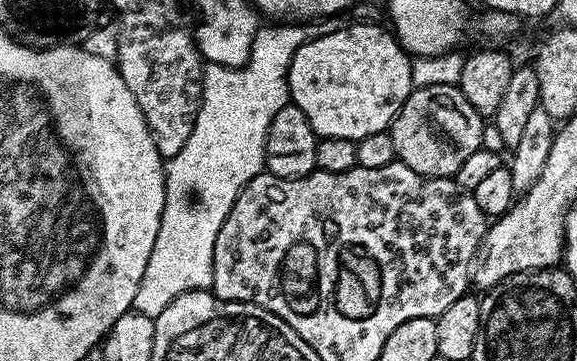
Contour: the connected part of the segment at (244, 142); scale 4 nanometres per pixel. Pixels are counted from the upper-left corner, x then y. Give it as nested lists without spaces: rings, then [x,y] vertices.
[[[284,20],[279,24],[261,25],[254,36],[254,44],[248,51],[245,66],[205,65],[202,70],[204,91],[200,93],[200,111],[194,120],[194,132],[190,140],[182,147],[178,156],[167,159],[164,168],[164,207],[162,220],[158,224],[158,237],[154,239],[154,248],[150,251],[150,261],[146,263],[146,272],[142,272],[142,284],[138,284],[138,296],[134,296],[134,307],[146,316],[157,319],[167,310],[178,296],[193,292],[204,292],[212,285],[212,265],[214,264],[214,240],[230,212],[234,200],[242,188],[254,176],[265,169],[264,149],[271,122],[290,102],[288,92],[288,69],[294,52],[310,38],[325,33],[326,26],[320,20]]]

